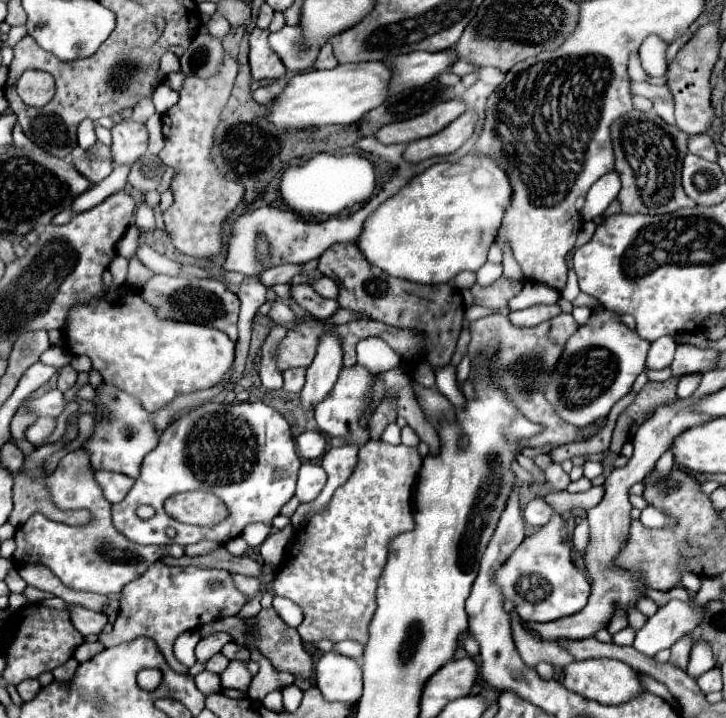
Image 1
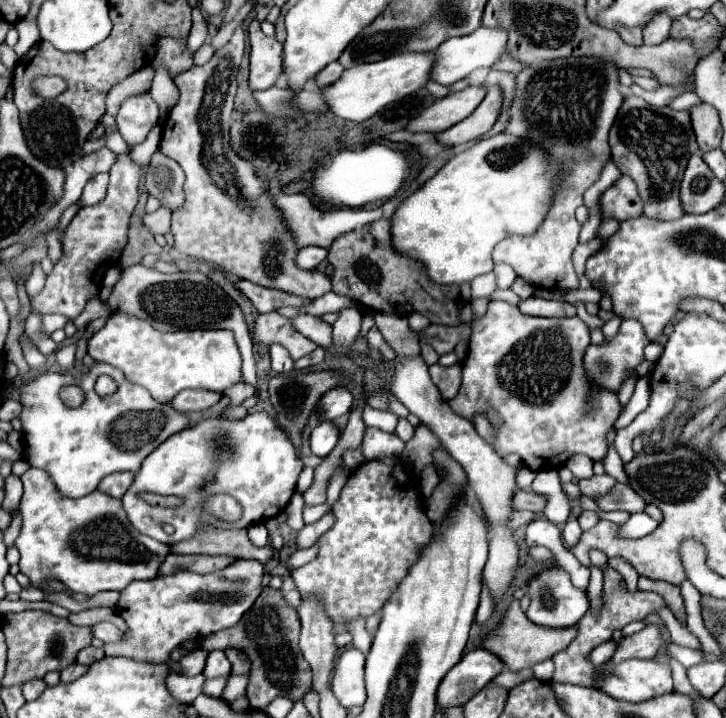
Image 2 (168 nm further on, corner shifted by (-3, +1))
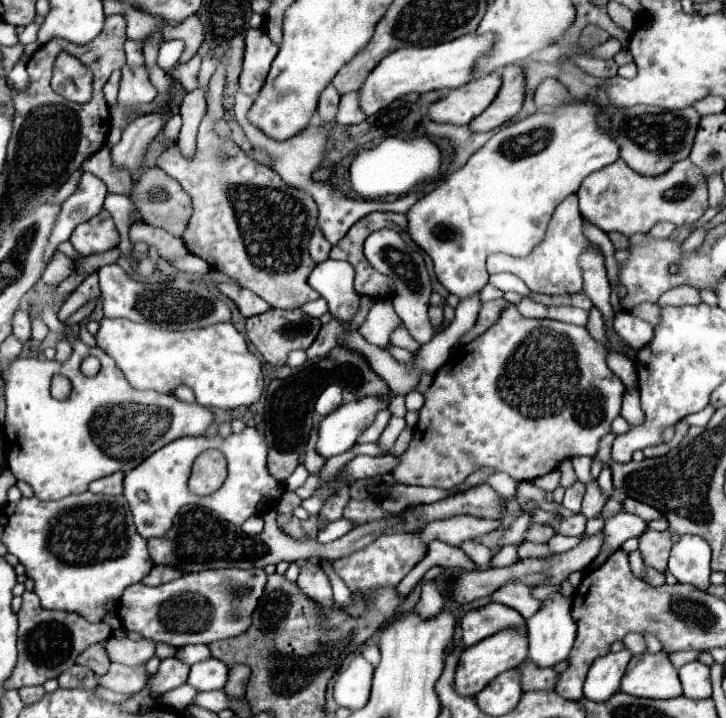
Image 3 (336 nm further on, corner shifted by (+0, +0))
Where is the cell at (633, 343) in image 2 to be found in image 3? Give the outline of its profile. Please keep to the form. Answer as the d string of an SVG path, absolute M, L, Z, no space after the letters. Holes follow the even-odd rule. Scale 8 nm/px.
M629 312L617 314L613 326L615 326L615 332L619 334L619 338L635 350L645 346L645 342L649 342L649 338L653 336L653 326L637 316L631 316Z

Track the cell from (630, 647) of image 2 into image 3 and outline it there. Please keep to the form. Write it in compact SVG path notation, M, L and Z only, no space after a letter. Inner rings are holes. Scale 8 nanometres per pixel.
M609 652L607 656L601 656L593 662L585 686L583 696L591 702L605 702L609 700L621 686L621 678L625 674L625 666L629 664L631 652Z

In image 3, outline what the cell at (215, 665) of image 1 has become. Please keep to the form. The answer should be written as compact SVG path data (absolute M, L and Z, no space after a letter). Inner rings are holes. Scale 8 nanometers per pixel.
M209 658L209 660L199 662L197 666L191 668L187 684L191 684L199 692L223 690L227 684L227 676L229 676L229 666L221 660Z

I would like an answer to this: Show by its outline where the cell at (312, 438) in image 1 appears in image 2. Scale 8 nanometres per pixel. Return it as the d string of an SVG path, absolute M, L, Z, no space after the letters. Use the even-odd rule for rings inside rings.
M322 421L318 427L312 429L312 435L310 435L310 449L314 455L318 457L326 457L334 445L338 443L338 429L334 427L334 423L330 421Z

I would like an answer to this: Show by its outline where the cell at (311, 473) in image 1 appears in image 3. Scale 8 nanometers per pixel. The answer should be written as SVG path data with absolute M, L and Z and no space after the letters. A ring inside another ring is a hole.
M299 464L299 466L295 468L295 472L285 480L285 488L287 488L287 490L297 490L299 486L303 486L303 482L307 480L307 476L309 476L309 472L305 470L303 464Z

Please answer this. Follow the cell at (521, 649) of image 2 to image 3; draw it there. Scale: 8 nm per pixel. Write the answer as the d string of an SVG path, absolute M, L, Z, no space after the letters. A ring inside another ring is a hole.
M491 602L487 606L469 610L459 620L459 626L463 630L463 642L467 646L477 644L483 638L487 638L503 628L521 626L521 624L523 624L523 616L517 610L513 610L505 604L499 604L499 602Z

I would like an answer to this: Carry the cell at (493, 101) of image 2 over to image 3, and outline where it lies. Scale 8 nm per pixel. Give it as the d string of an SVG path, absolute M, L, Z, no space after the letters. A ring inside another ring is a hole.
M507 66L503 72L503 86L485 114L477 116L469 126L475 132L493 130L519 114L525 100L525 72L521 66Z

